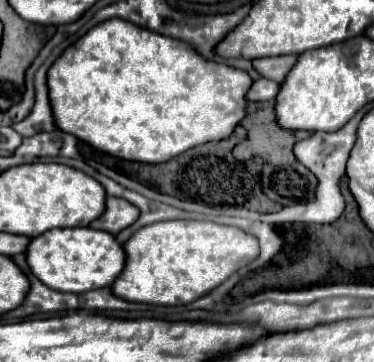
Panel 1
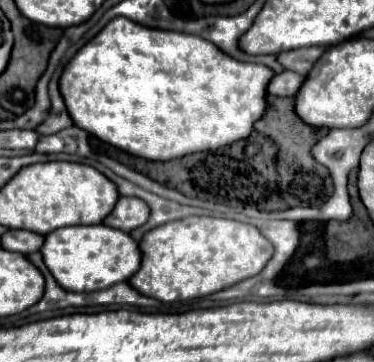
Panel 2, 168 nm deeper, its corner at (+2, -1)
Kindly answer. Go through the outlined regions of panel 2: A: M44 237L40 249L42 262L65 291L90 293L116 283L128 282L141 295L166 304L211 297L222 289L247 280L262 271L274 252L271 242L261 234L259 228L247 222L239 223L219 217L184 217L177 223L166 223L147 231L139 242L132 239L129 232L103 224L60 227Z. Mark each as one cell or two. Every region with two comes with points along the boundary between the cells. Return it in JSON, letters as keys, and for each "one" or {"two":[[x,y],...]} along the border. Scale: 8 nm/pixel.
{"A":{"two":[[138,242],[140,265],[128,281]]}}

